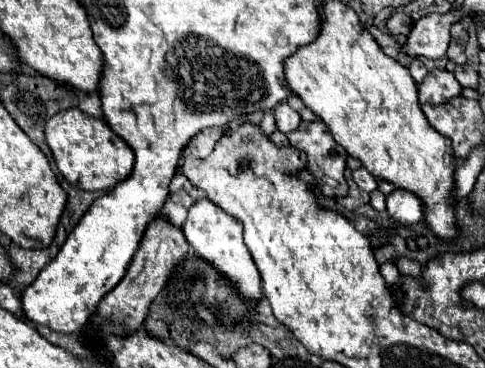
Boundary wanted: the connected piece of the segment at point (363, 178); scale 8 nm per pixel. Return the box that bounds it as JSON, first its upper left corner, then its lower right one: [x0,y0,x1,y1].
[352,167,376,191]

